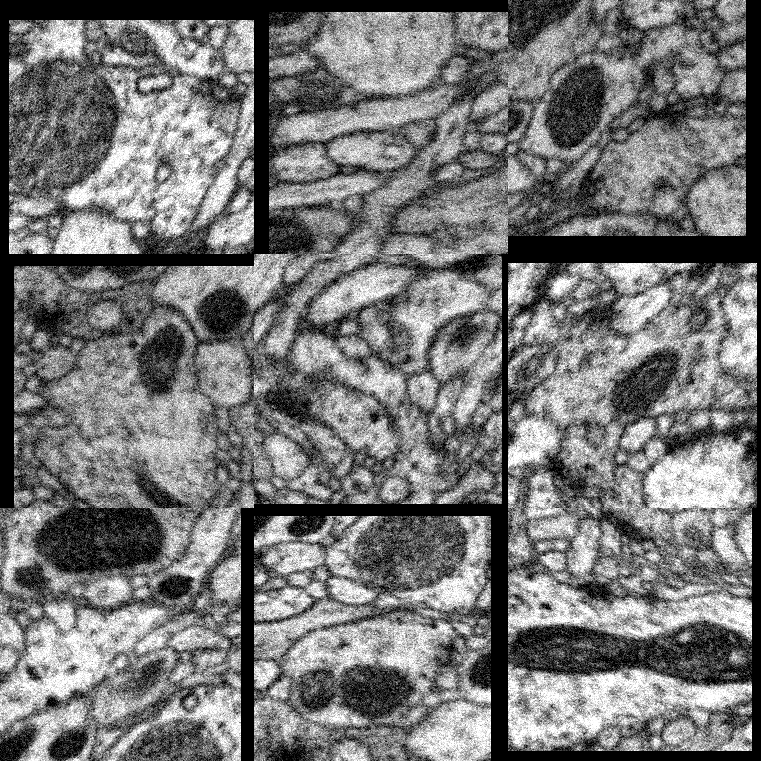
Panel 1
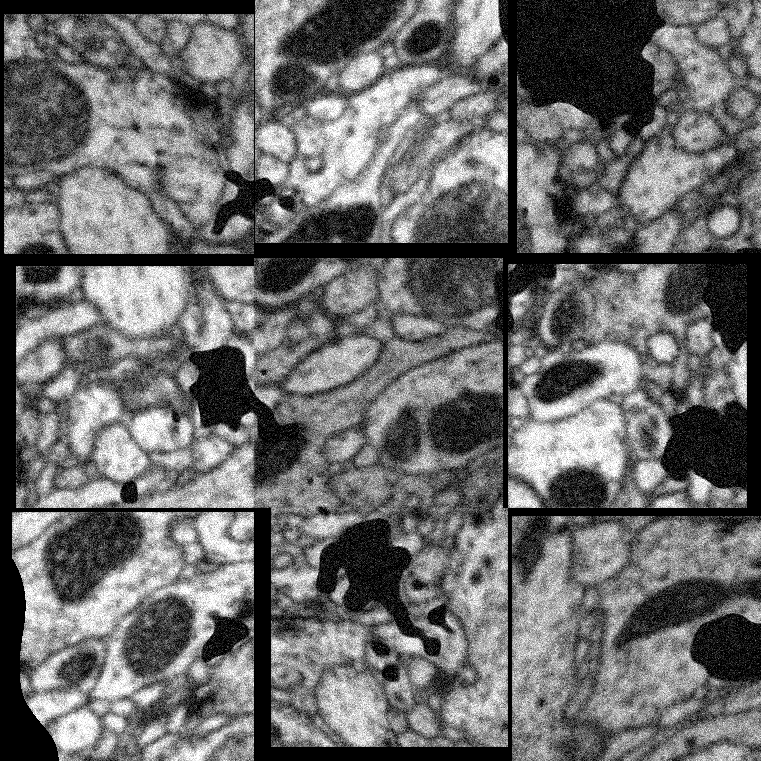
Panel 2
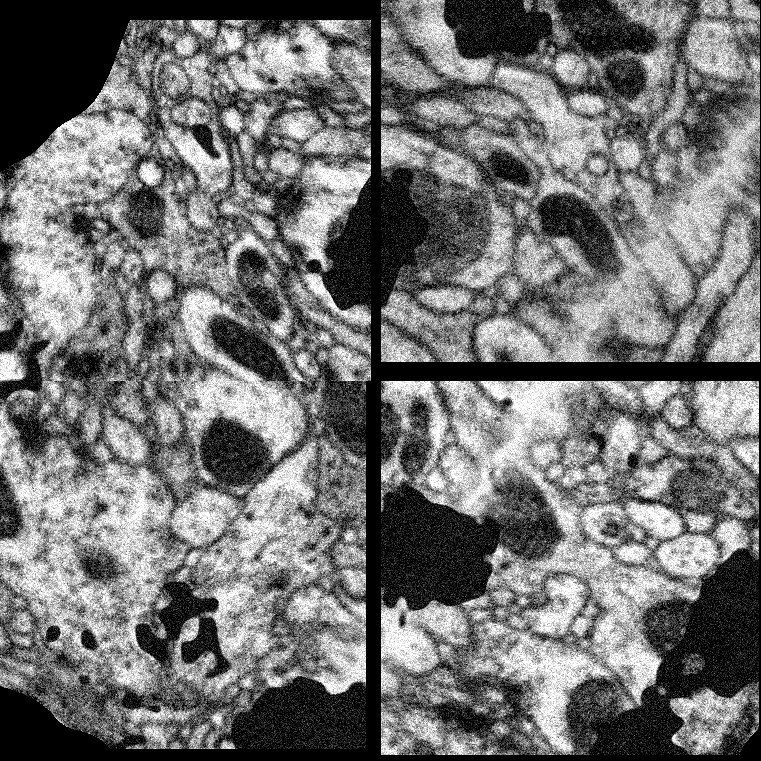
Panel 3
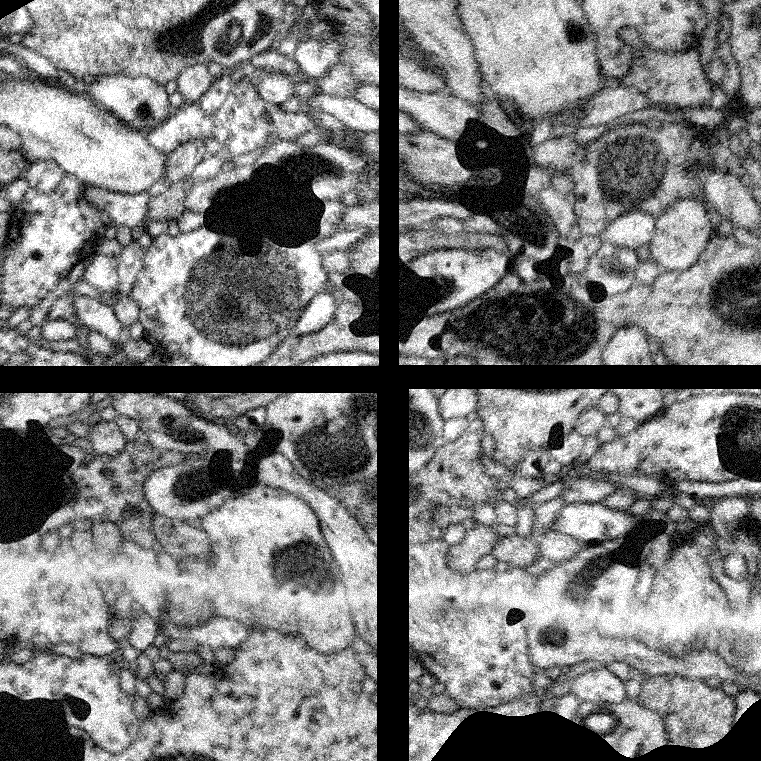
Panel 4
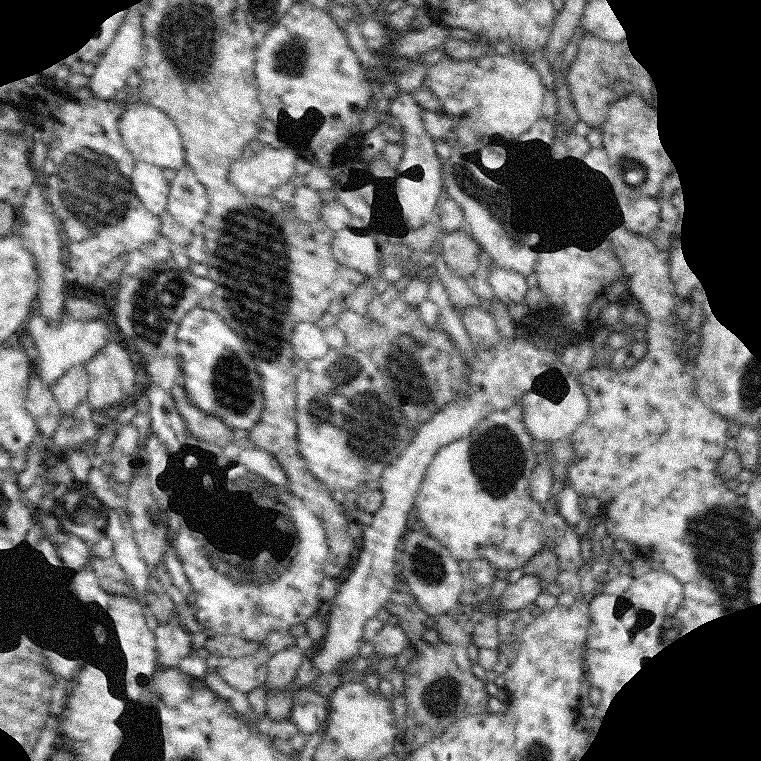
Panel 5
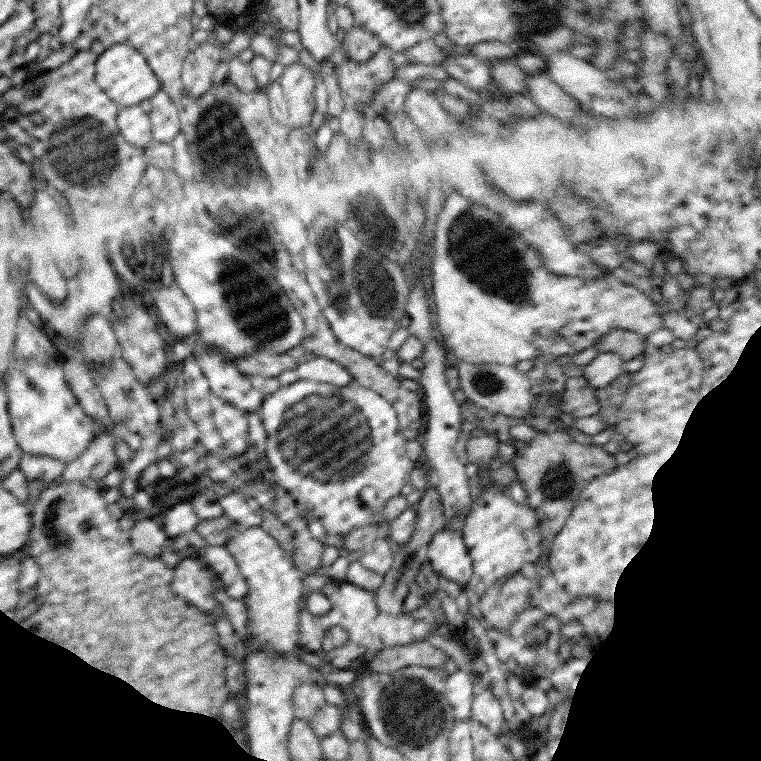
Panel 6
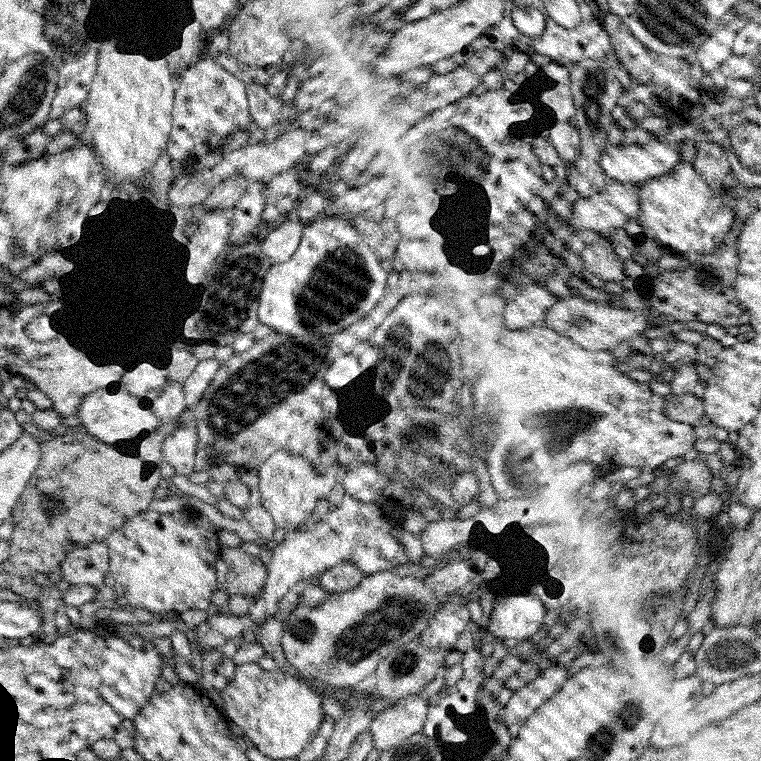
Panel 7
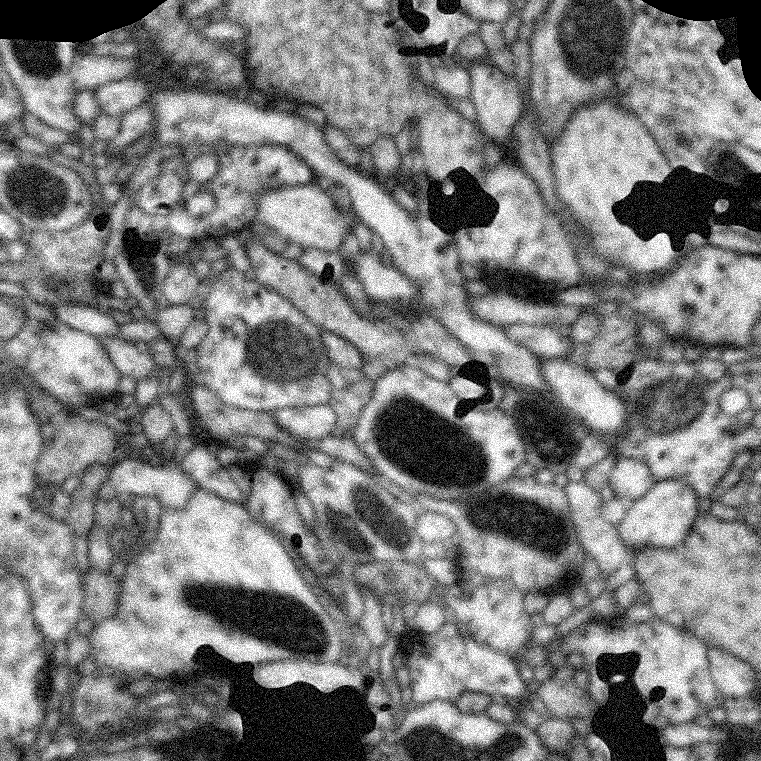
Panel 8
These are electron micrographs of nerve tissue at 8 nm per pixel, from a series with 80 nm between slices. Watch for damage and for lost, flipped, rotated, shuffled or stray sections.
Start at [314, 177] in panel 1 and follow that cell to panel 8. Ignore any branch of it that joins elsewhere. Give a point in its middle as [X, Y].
[664, 516]

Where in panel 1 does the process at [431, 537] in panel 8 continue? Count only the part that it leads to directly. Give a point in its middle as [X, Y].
[263, 673]

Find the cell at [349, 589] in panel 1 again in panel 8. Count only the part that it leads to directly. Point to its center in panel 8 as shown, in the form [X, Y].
[307, 423]

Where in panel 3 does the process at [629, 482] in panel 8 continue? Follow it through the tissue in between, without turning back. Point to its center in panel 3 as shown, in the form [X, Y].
[661, 523]

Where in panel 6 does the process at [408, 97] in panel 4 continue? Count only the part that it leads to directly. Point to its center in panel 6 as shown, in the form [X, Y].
[98, 279]

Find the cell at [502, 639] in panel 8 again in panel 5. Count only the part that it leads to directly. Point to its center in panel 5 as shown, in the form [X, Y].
[358, 249]

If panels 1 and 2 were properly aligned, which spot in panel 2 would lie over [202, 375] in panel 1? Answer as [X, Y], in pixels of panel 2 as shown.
[572, 559]

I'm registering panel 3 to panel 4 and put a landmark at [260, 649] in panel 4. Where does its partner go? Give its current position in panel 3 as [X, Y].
[132, 482]

